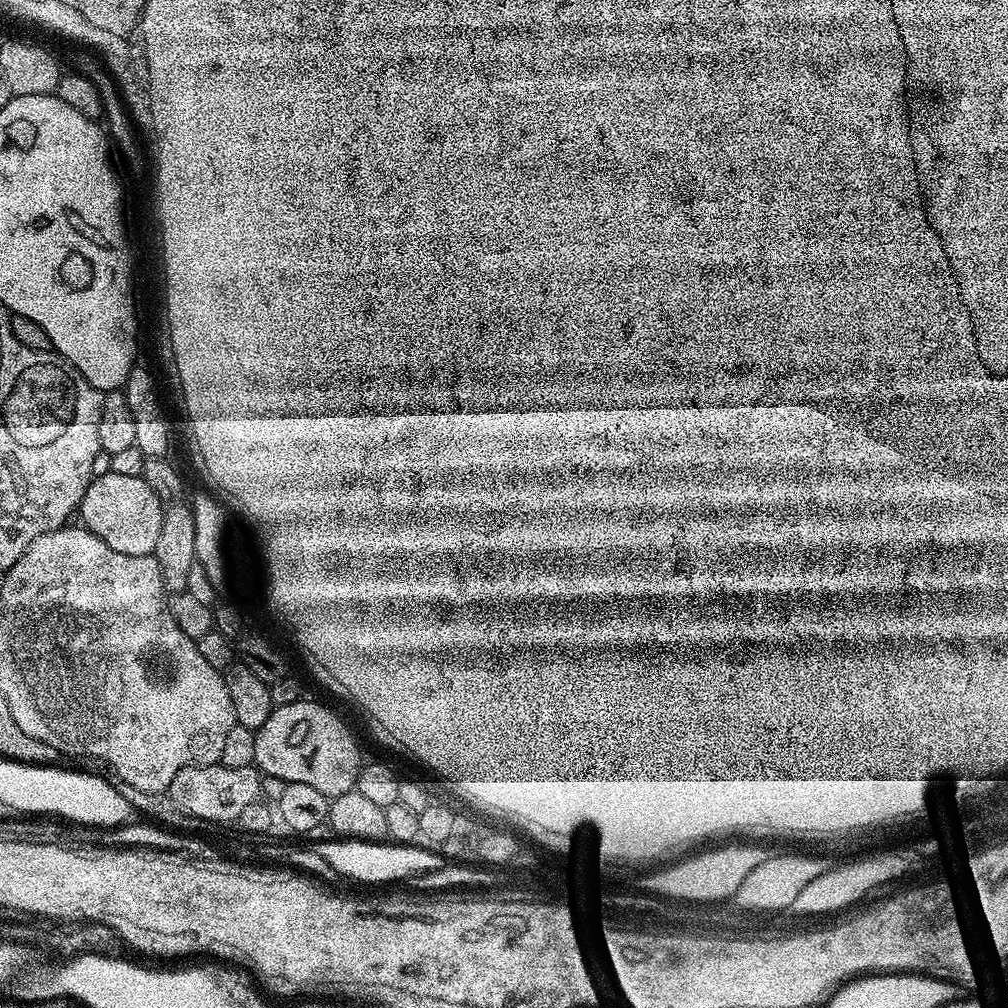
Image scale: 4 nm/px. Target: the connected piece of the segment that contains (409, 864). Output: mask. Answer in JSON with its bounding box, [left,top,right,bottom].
[313,838,448,886]

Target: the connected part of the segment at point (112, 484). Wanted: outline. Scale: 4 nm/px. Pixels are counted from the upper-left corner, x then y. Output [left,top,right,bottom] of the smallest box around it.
[78,471,165,557]

